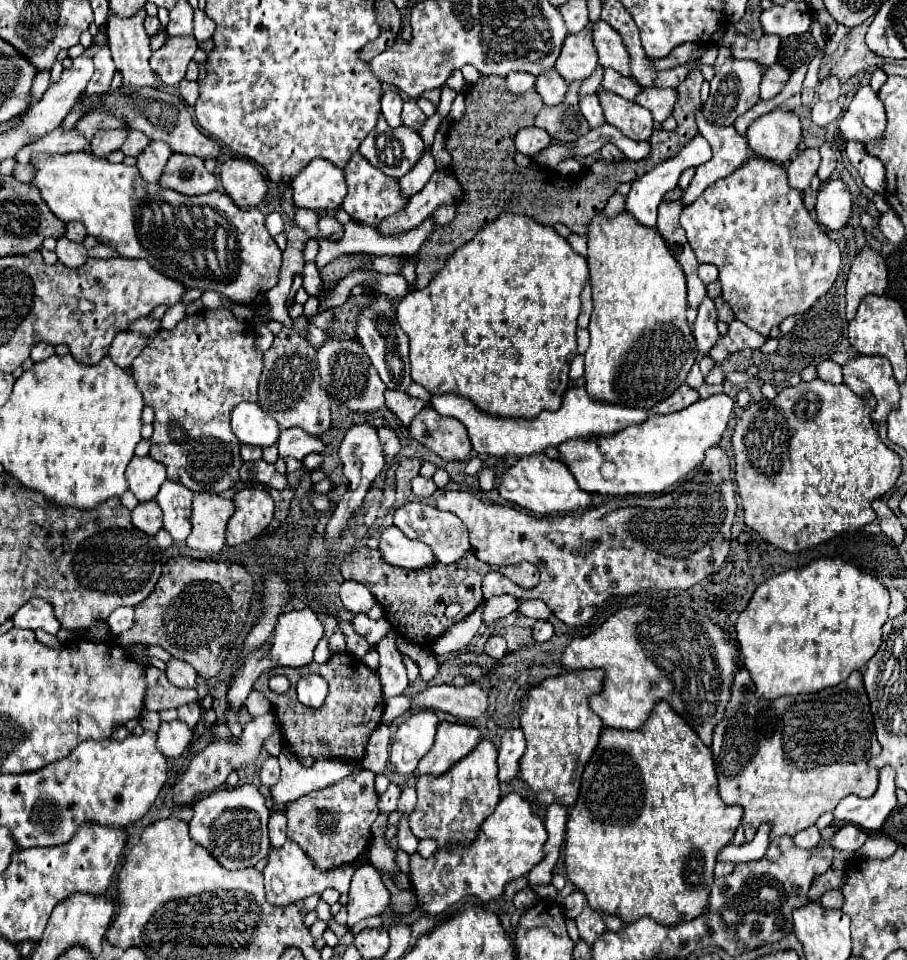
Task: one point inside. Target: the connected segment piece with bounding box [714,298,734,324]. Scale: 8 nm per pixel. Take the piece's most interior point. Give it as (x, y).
(725, 314)

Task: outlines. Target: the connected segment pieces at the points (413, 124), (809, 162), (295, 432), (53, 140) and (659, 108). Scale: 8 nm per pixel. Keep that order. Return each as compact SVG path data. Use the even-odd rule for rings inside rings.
M406 100L404 102L404 110L402 110L402 124L408 126L408 128L414 128L414 130L420 130L426 122L426 116L424 112L418 108L416 100Z
M806 148L788 168L788 184L796 190L806 190L820 164L818 148Z
M288 428L286 432L280 432L278 438L278 450L280 456L294 456L296 460L302 460L304 456L312 454L312 452L326 452L326 444L322 438L318 436L310 436L306 432L302 432L302 428Z
M54 128L52 132L48 132L46 136L42 136L42 140L28 144L26 148L22 148L16 154L16 160L20 164L30 164L30 154L32 152L46 152L46 154L68 154L68 152L88 152L90 150L90 140L80 134L78 130L62 130L62 128Z
M642 88L634 102L648 108L656 122L664 122L672 114L676 98L678 92L674 88Z

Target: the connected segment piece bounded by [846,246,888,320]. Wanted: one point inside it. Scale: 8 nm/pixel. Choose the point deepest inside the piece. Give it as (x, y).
(868, 275)

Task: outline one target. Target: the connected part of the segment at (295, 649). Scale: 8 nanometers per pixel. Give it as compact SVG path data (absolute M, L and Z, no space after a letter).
M304 608L304 610L292 610L292 612L286 612L282 614L282 618L278 618L278 628L274 628L274 636L268 644L264 644L264 648L260 648L254 656L248 656L246 658L246 664L242 666L242 670L236 674L234 678L234 684L230 686L228 694L226 694L226 700L228 700L228 728L232 732L234 738L238 738L242 734L242 726L238 722L238 710L244 706L250 690L252 690L252 684L254 680L264 672L264 670L270 670L270 668L276 668L276 666L306 666L312 662L312 656L314 656L314 648L316 644L320 642L320 638L324 636L324 626L322 622L318 620L318 616L310 610L310 608Z

